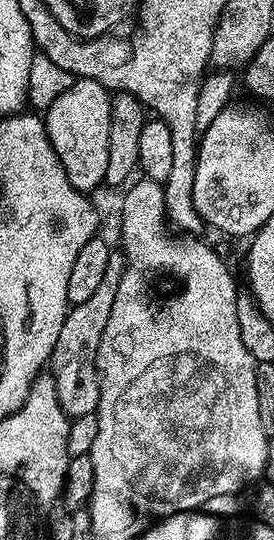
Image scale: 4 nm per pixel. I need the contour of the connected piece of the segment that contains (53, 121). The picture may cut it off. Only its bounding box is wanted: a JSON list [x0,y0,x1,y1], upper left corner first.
[45,78,112,194]

